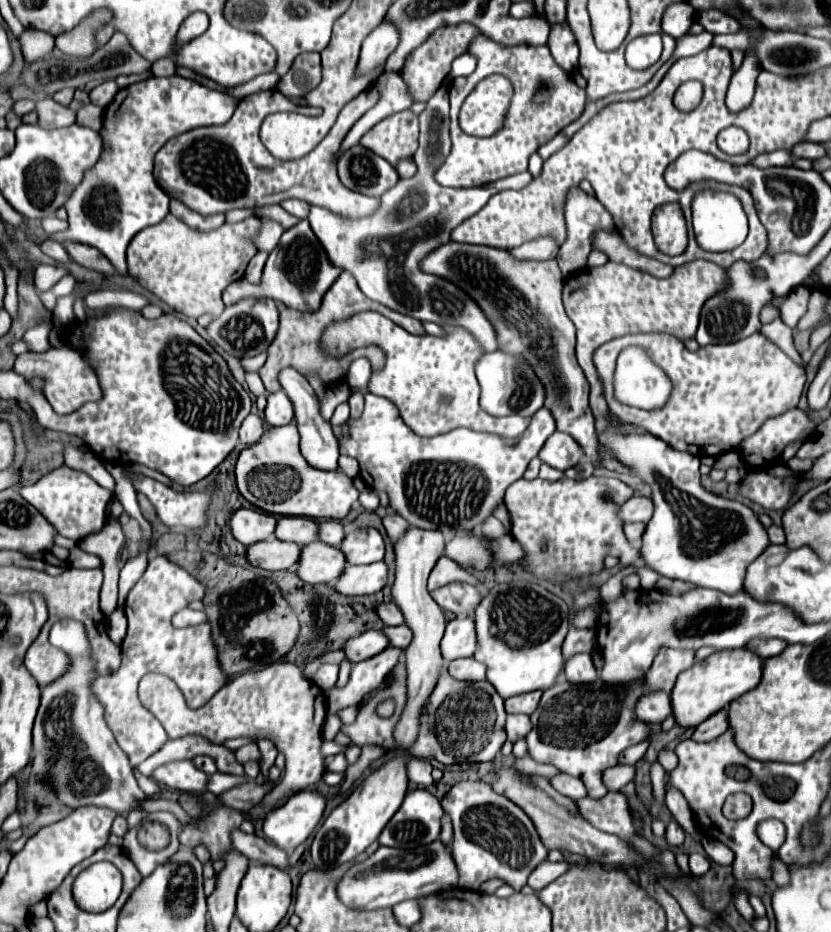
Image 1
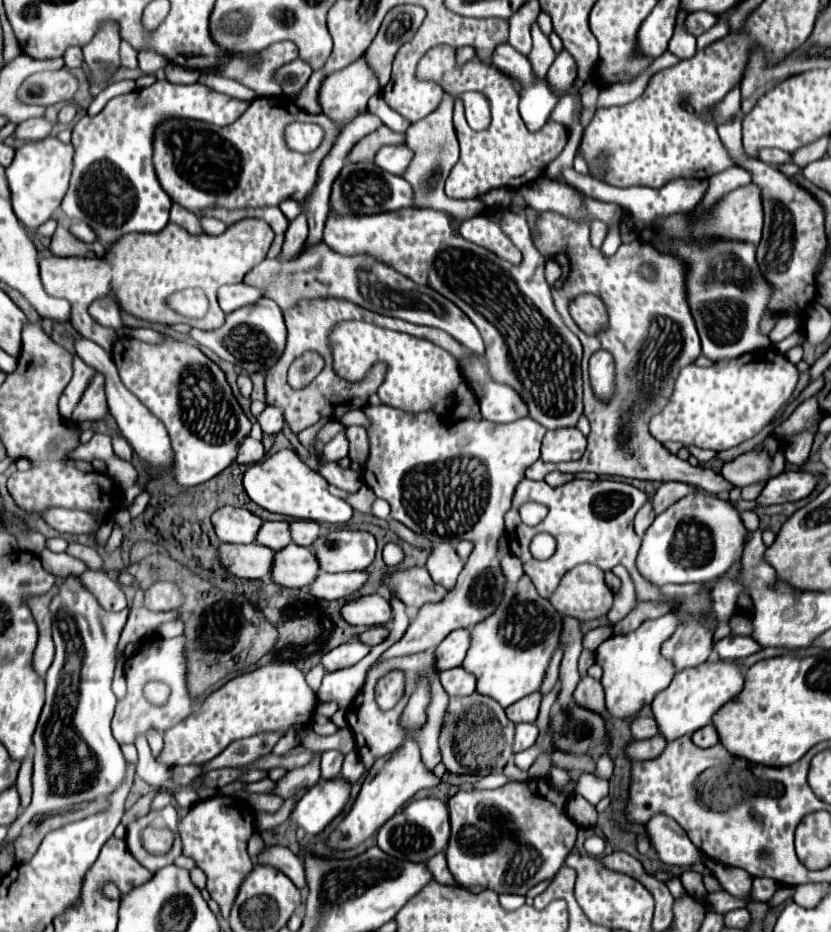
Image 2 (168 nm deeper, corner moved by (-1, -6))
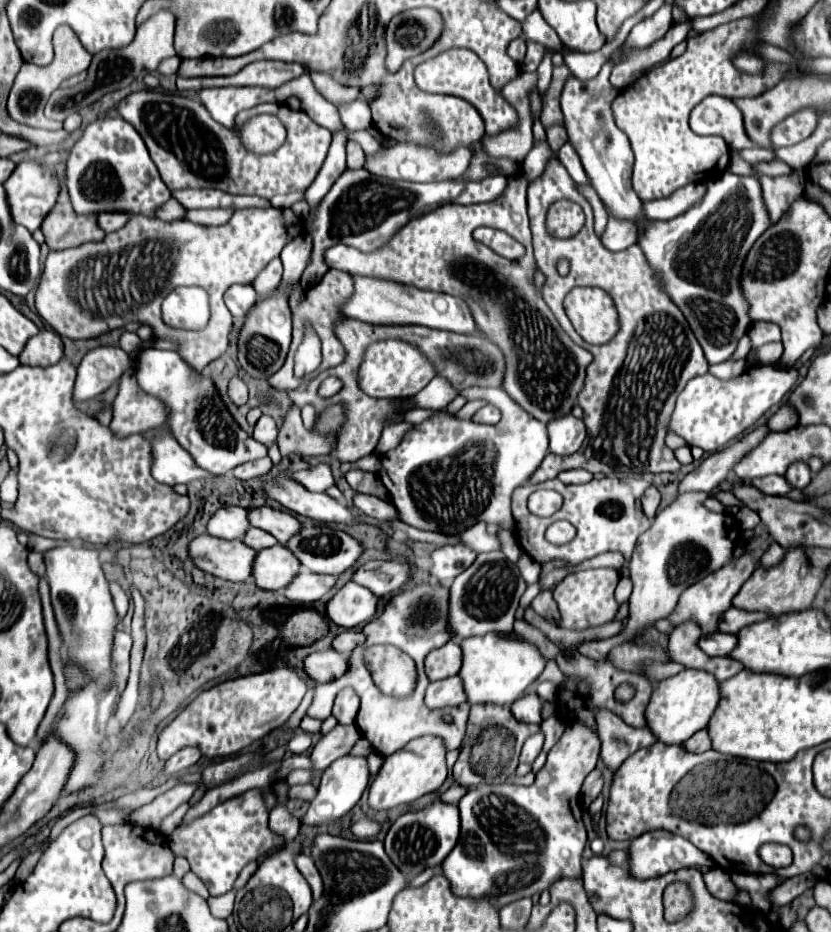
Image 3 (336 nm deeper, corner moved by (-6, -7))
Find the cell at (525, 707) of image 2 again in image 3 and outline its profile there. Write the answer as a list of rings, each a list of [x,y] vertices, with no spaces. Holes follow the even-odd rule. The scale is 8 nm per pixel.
[[[527,694],[511,704],[511,712],[517,722],[539,724],[541,722],[541,698],[537,694]]]

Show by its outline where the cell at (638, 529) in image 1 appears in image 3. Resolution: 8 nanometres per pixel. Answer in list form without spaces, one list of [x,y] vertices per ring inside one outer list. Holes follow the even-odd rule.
[[[649,486],[649,488],[645,490],[643,498],[641,498],[643,512],[645,512],[645,516],[647,516],[649,520],[653,520],[653,518],[655,518],[655,510],[657,510],[659,502],[661,502],[661,494],[659,494],[659,490],[657,490],[655,486]]]

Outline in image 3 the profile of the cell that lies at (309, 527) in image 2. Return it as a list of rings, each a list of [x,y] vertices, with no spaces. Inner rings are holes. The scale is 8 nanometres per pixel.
[[[269,506],[247,508],[247,516],[249,516],[251,526],[267,530],[269,534],[273,534],[277,538],[279,544],[285,544],[293,534],[297,534],[301,530],[301,524],[289,512],[273,510]]]

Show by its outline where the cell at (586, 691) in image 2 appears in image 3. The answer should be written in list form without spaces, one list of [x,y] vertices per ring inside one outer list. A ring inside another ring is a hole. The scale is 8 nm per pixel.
[[[597,710],[597,734],[601,740],[601,760],[609,770],[617,770],[633,752],[651,746],[657,738],[647,726],[631,728],[609,710]]]

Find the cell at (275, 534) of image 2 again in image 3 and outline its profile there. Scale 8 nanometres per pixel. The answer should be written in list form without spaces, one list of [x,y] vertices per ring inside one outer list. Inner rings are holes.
[[[251,528],[247,530],[247,536],[241,540],[245,546],[251,546],[253,550],[263,550],[263,548],[271,548],[277,544],[277,540],[265,532],[265,530],[259,530],[259,528]]]

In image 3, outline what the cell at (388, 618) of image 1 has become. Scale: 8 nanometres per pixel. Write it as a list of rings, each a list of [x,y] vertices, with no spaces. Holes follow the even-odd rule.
[[[347,582],[325,604],[325,614],[343,628],[367,624],[377,614],[377,596],[355,582]]]

